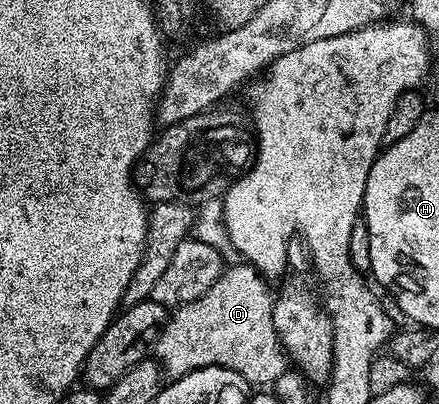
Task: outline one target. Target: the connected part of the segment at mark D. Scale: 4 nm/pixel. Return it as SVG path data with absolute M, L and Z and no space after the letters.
M230 264L207 294L172 309L151 349L162 373L176 378L200 368L226 368L235 370L250 386L272 386L291 361L275 334L275 296L265 284L266 277L252 264Z

